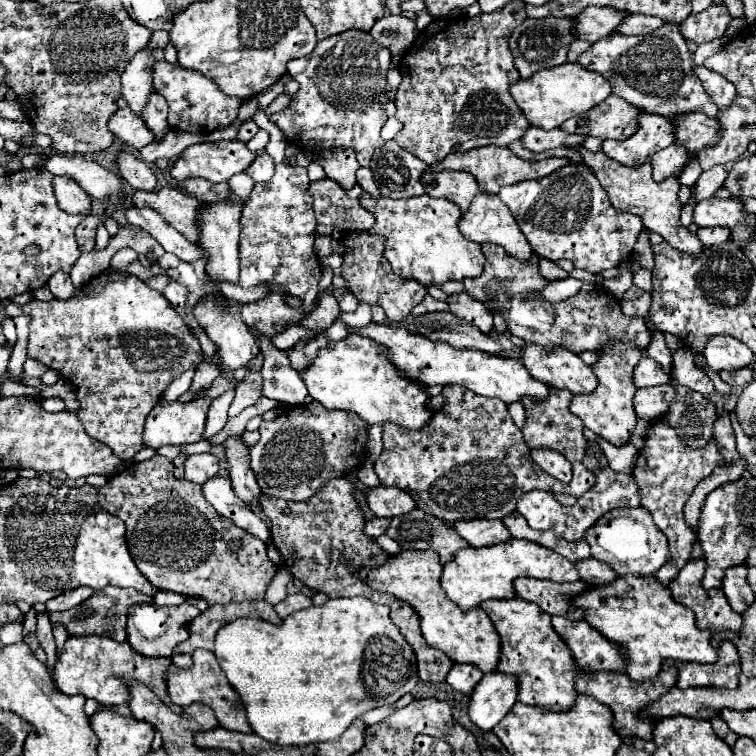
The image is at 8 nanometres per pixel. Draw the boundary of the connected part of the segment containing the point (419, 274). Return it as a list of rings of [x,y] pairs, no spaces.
[[[362,192],[358,202],[374,216],[376,224],[368,230],[368,234],[384,238],[384,258],[400,278],[418,280],[424,286],[440,286],[448,280],[462,282],[464,278],[480,276],[484,270],[484,254],[480,244],[462,236],[458,230],[462,212],[450,200],[432,198],[428,194],[392,200],[386,196],[372,198],[368,192]]]

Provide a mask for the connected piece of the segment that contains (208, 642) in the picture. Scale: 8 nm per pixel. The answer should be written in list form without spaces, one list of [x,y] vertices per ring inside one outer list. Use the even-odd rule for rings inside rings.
[[[264,600],[240,602],[240,604],[214,604],[214,606],[208,606],[208,610],[198,614],[188,624],[190,638],[176,648],[176,654],[188,654],[190,656],[196,648],[212,650],[214,648],[214,636],[224,624],[228,624],[236,618],[246,618],[250,614],[260,614],[262,620],[268,620],[272,624],[282,622],[282,618],[276,614],[274,606],[270,606]]]

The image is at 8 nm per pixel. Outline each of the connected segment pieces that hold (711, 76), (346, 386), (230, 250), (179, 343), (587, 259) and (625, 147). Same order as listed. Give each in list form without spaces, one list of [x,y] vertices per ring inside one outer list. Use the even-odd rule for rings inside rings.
[[[694,66],[694,74],[700,78],[708,96],[716,102],[718,108],[728,106],[736,98],[736,88],[724,76],[708,70],[706,66]]]
[[[350,334],[344,340],[328,342],[318,350],[316,358],[300,370],[310,398],[324,408],[338,408],[358,414],[366,424],[404,424],[404,428],[422,428],[432,418],[432,410],[426,408],[428,394],[420,382],[408,382],[400,378],[400,372],[388,358],[387,351],[366,340],[360,334]]]
[[[240,172],[236,176],[230,178],[230,190],[232,190],[232,202],[218,202],[218,204],[208,204],[208,208],[204,208],[198,216],[200,220],[200,246],[204,248],[204,252],[208,254],[206,260],[206,276],[208,282],[218,284],[222,280],[226,282],[236,282],[238,284],[238,276],[240,276],[240,264],[238,264],[238,240],[240,240],[240,210],[242,204],[248,200],[250,192],[254,188],[254,180],[246,174]]]
[[[114,270],[102,272],[84,284],[74,300],[30,300],[22,306],[22,314],[30,318],[28,356],[40,360],[48,368],[56,370],[64,380],[74,384],[80,402],[78,418],[88,436],[108,444],[120,460],[132,460],[142,448],[146,416],[160,402],[168,384],[194,364],[202,362],[198,340],[192,338],[188,326],[174,312],[170,302],[132,274]]]
[[[580,164],[562,166],[538,180],[504,186],[498,196],[510,208],[516,224],[540,258],[568,258],[574,268],[590,274],[616,268],[624,256],[632,254],[638,234],[644,230],[638,216],[612,208],[600,182]]]
[[[642,112],[638,116],[638,130],[626,140],[604,140],[602,152],[624,166],[648,162],[652,152],[672,144],[672,124],[664,116]]]

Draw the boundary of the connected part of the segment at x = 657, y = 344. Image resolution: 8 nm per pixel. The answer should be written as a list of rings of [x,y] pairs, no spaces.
[[[652,334],[652,340],[646,348],[648,356],[654,358],[668,374],[670,374],[670,368],[672,368],[672,358],[670,358],[670,350],[668,346],[664,344],[664,334]]]

